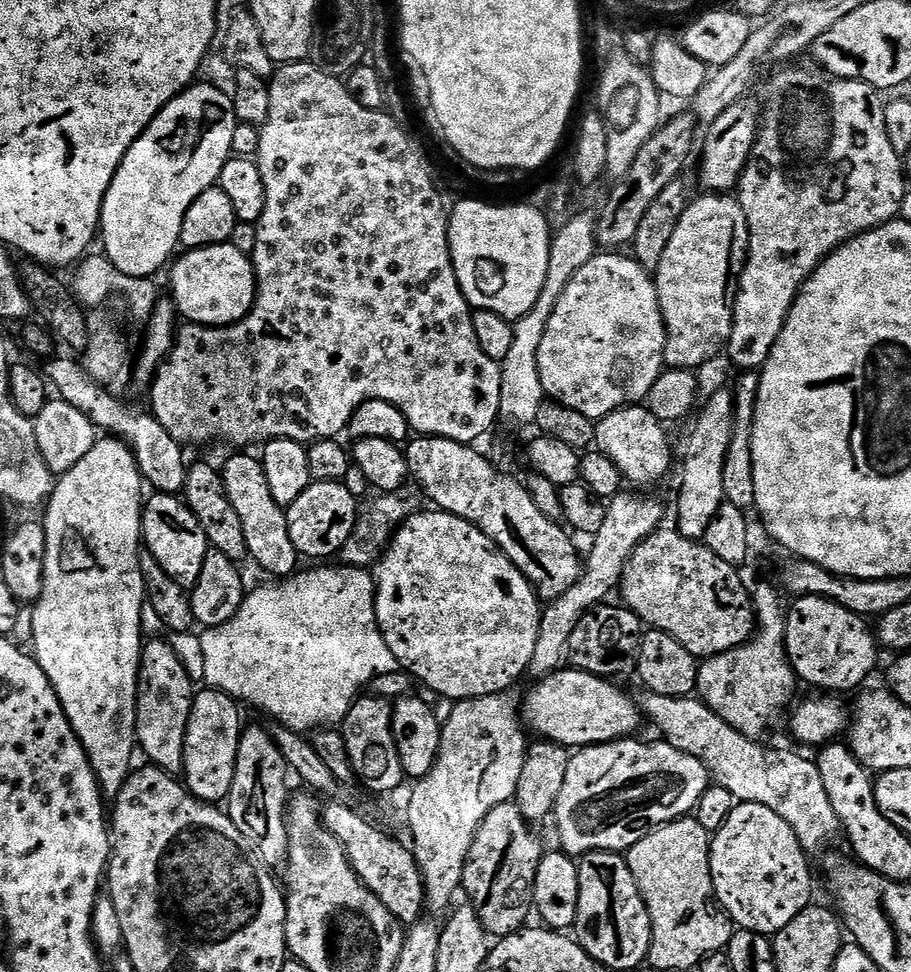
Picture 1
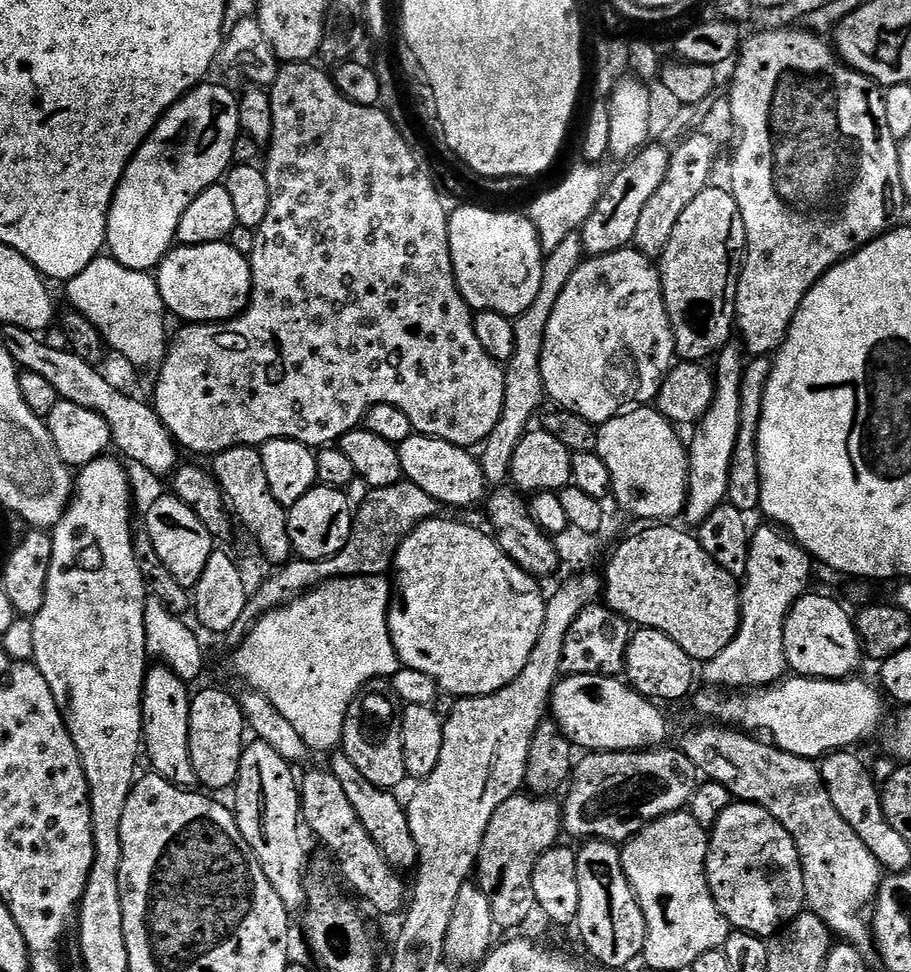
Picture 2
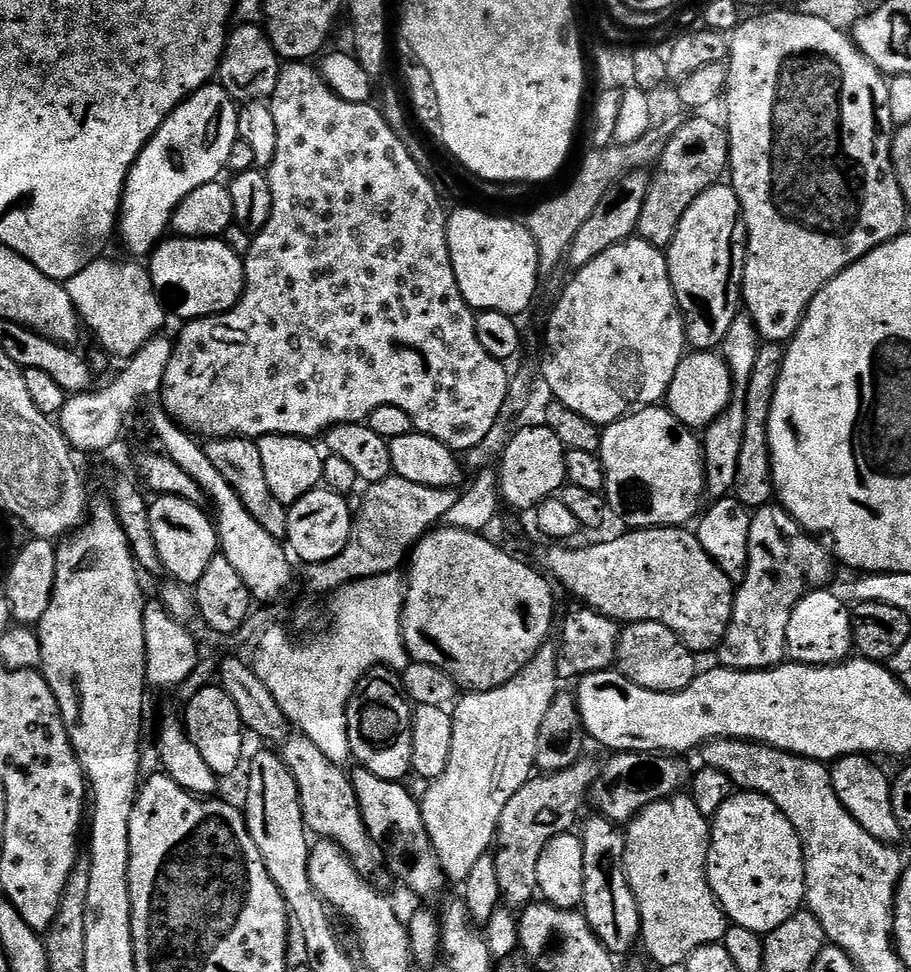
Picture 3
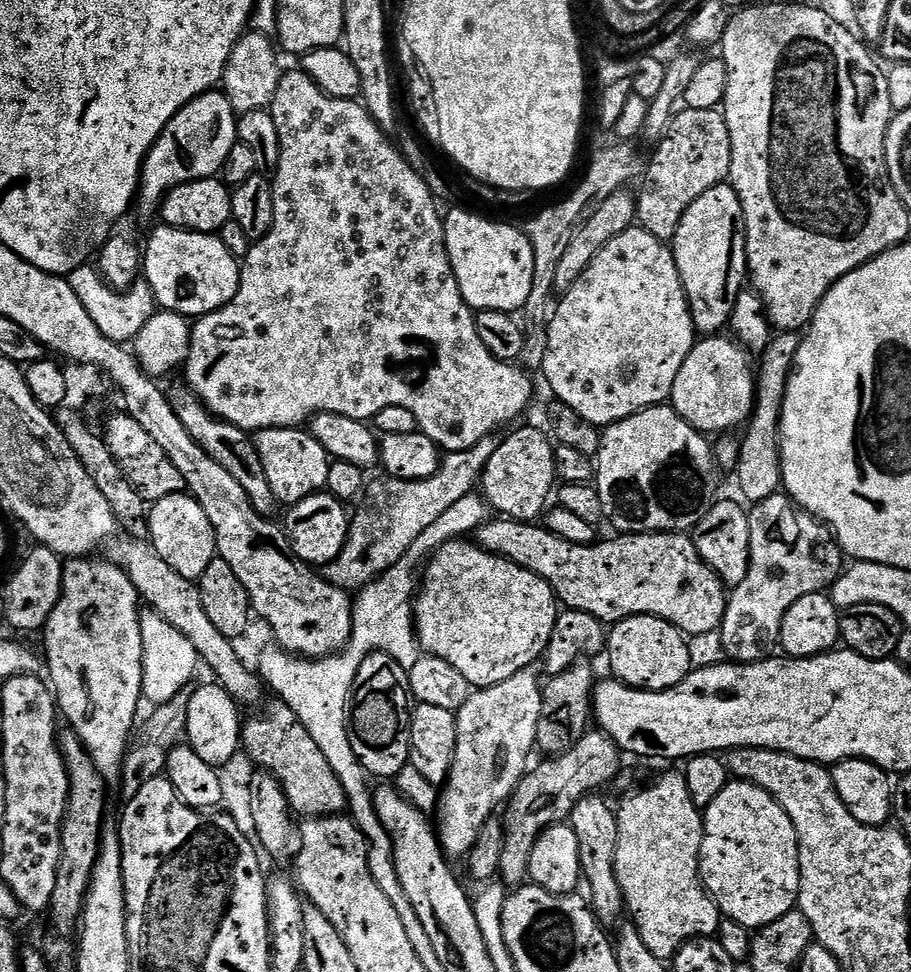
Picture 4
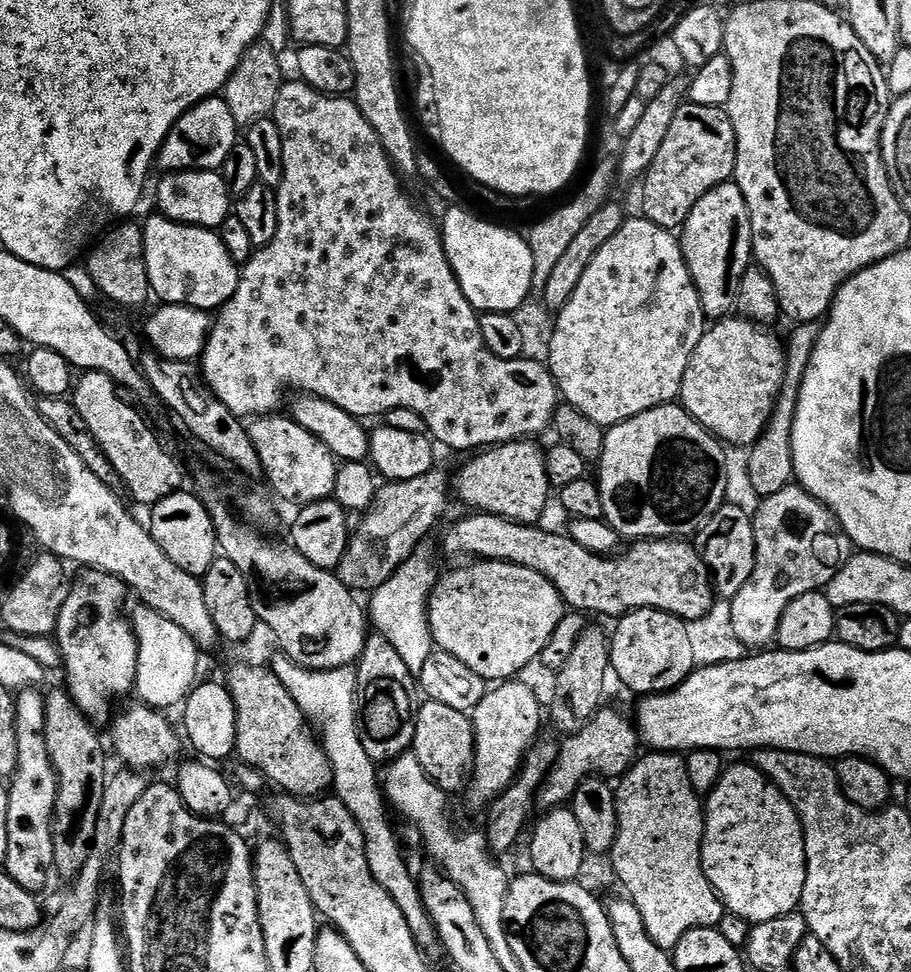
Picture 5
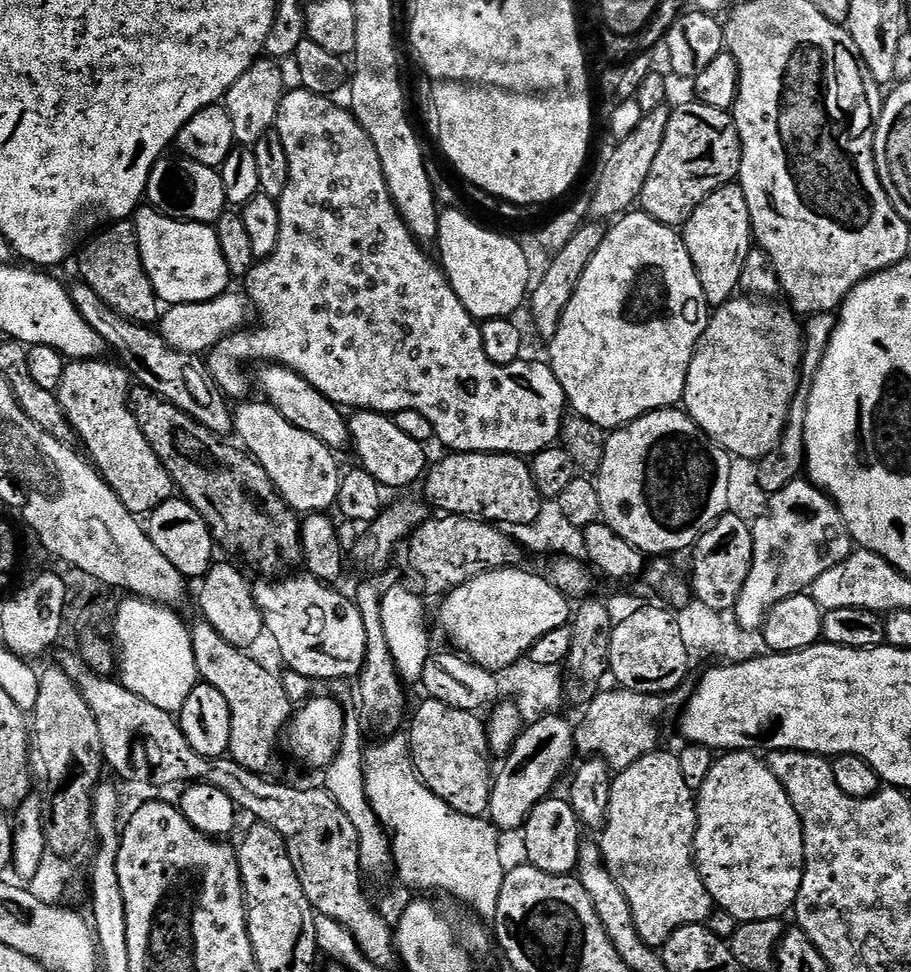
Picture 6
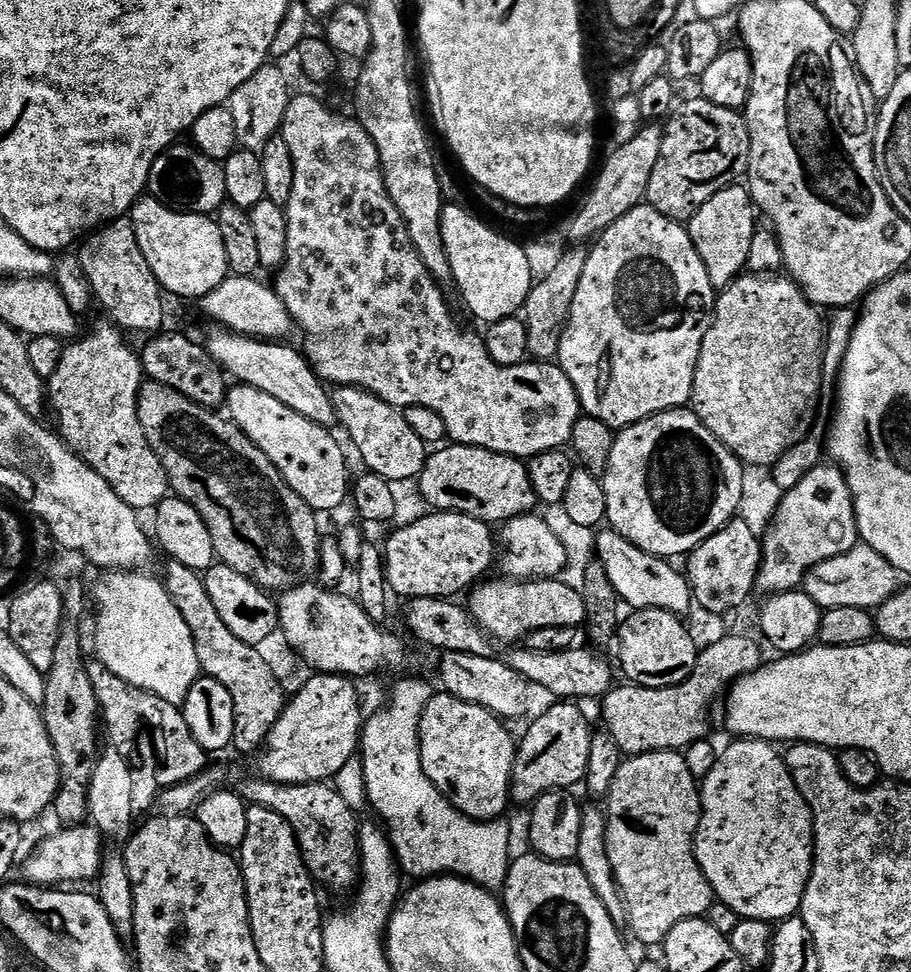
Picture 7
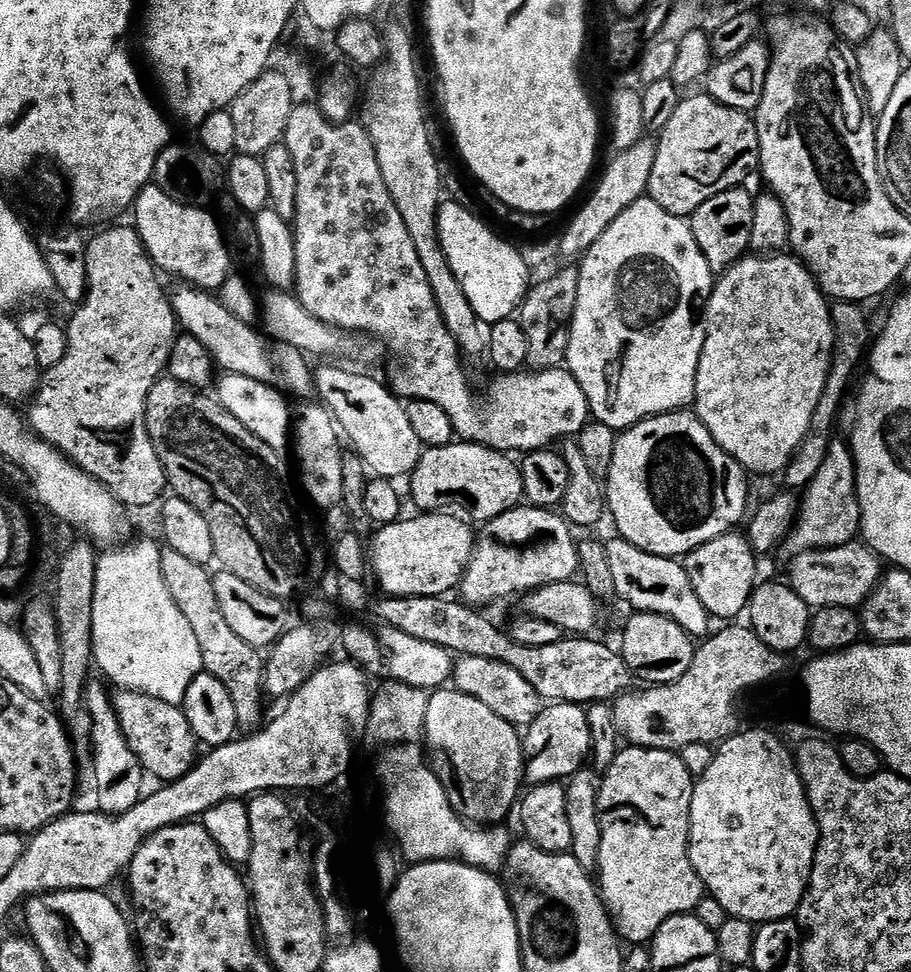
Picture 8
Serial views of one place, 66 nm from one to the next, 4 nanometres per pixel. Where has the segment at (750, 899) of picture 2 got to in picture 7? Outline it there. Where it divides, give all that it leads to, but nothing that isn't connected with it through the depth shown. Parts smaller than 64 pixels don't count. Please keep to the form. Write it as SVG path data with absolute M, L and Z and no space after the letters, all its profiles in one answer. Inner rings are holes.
M736 738L728 749L721 751L714 762L714 770L702 782L700 789L700 825L696 831L696 861L706 874L706 878L712 887L713 897L719 903L730 906L734 914L738 914L745 920L766 920L779 922L797 915L800 911L800 903L804 897L804 891L808 885L808 879L812 873L812 812L808 809L808 803L802 798L790 770L786 766L781 749L775 743L767 740L746 740Z

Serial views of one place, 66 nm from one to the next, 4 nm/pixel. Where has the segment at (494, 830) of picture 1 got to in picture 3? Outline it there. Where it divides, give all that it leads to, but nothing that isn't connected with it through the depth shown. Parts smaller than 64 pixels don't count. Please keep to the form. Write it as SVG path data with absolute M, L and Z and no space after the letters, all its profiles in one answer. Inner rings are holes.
M582 758L574 766L561 772L533 775L506 802L506 810L496 823L494 851L491 853L494 870L498 876L498 886L505 905L520 910L533 903L537 895L538 858L546 850L546 842L563 832L575 829L576 815L580 812L580 802L585 801L586 793L598 775L598 764L589 758Z

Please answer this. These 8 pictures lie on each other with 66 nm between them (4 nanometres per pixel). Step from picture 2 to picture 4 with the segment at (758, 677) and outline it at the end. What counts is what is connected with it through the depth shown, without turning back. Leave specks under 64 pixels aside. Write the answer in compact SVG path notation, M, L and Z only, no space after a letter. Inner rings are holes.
M777 494L766 498L762 502L752 504L748 512L748 521L750 522L750 570L746 574L744 581L737 588L731 589L724 621L720 623L718 629L720 644L724 647L725 654L728 655L725 657L729 661L737 664L753 664L755 660L769 659L775 653L772 651L777 651L780 642L780 631L782 630L782 618L786 614L786 610L790 610L790 606L794 606L794 602L798 602L798 598L806 598L806 594L814 594L815 592L827 593L846 567L846 557L840 550L840 543L832 535L832 529L826 524L821 524L815 516L812 516L810 513L804 511L803 508L797 506L786 494Z

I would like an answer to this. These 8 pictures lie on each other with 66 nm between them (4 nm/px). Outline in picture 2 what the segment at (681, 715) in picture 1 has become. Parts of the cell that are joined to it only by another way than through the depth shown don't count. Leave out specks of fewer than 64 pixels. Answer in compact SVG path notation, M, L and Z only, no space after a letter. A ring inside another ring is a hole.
M704 726L696 728L684 736L682 751L688 755L690 762L707 779L718 782L730 790L737 801L756 804L768 811L783 828L794 838L796 849L800 855L802 878L804 879L804 899L807 907L831 930L833 937L845 944L853 944L858 951L871 953L874 948L874 937L870 923L870 909L873 907L876 891L880 888L882 869L878 858L866 850L866 842L854 834L854 830L834 810L834 802L830 802L830 794L820 777L820 769L815 763L801 756L783 752L771 742L765 742L755 735L743 730L727 726Z

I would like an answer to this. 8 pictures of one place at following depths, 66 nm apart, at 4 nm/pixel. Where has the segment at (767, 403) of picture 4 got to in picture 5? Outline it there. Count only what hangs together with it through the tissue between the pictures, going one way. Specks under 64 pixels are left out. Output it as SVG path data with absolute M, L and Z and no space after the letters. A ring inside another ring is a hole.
M796 324L793 332L786 336L786 359L784 361L784 380L780 384L780 397L776 400L776 409L772 411L770 422L765 426L764 433L756 439L748 456L748 484L763 498L770 494L778 494L778 490L789 487L793 483L794 454L792 453L792 431L794 430L794 414L798 394L802 386L802 378L810 366L810 358L814 354L814 346L818 346L821 325Z

